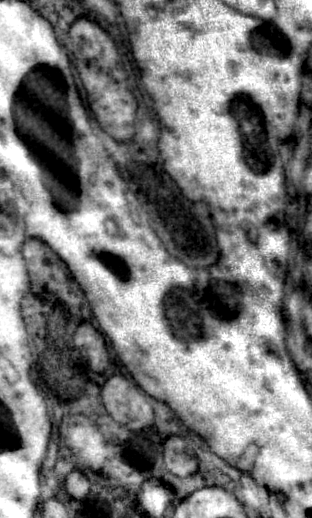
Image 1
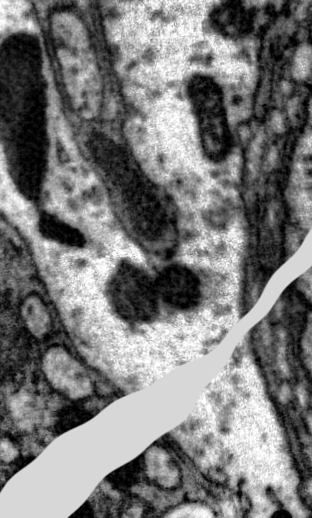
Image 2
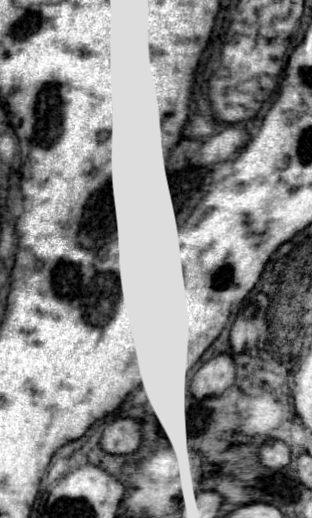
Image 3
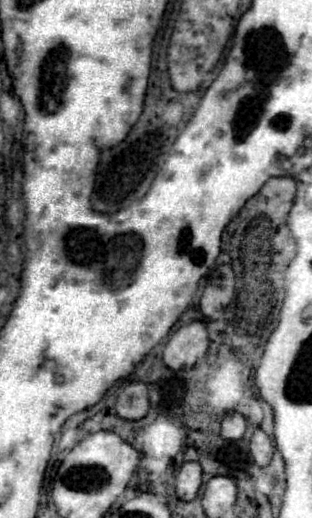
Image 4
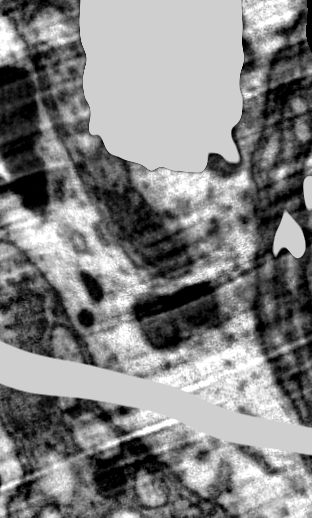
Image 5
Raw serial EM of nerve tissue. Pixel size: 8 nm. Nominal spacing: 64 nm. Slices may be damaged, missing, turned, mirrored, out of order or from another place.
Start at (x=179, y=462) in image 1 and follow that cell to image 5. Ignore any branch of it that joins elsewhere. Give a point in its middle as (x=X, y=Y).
(x=152, y=493)

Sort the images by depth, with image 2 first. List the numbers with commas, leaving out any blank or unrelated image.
2, 1, 5, 4, 3

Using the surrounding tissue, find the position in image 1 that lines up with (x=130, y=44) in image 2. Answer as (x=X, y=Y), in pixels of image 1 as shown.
(x=158, y=62)

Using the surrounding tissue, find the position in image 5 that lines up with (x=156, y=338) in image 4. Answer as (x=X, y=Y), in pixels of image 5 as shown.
(x=125, y=425)

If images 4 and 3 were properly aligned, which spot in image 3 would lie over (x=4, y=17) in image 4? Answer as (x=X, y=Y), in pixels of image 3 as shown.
(x=0, y=50)

